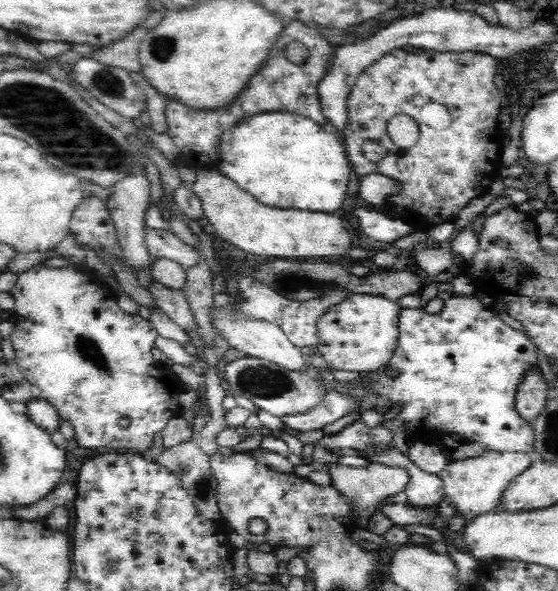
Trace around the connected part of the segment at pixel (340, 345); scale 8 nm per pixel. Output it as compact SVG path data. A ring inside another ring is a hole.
M351 293L349 298L335 303L335 306L331 306L318 318L318 354L337 370L371 373L383 369L393 358L395 348L400 342L400 310L397 301Z

